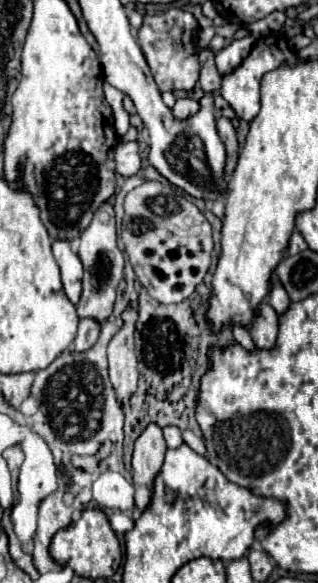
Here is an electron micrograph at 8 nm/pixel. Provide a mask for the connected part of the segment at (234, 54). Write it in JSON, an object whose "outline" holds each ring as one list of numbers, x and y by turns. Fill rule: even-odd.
{"outline":[[247,36,243,40,233,40,229,46,225,46,217,56,215,56,215,64,221,76,233,72,233,68,237,68,237,64,241,64,243,60,243,48,245,48,245,56,251,52,255,44,253,36]]}

